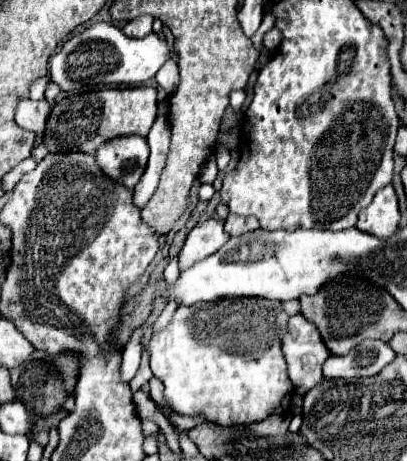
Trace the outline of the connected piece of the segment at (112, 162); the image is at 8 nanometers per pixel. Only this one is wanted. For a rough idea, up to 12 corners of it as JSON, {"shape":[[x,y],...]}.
{"shape":[[112,138],[96,150],[104,176],[134,190],[148,142]]}

